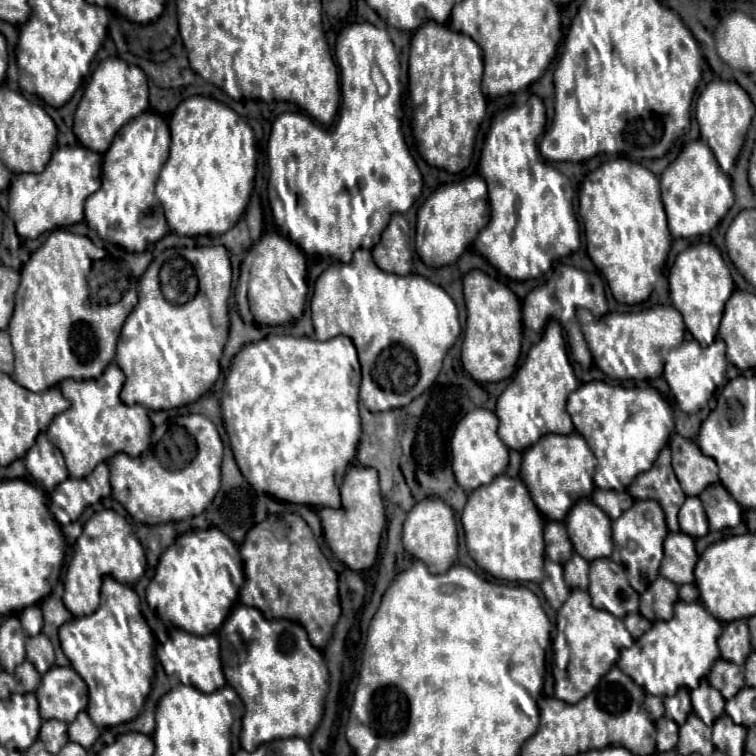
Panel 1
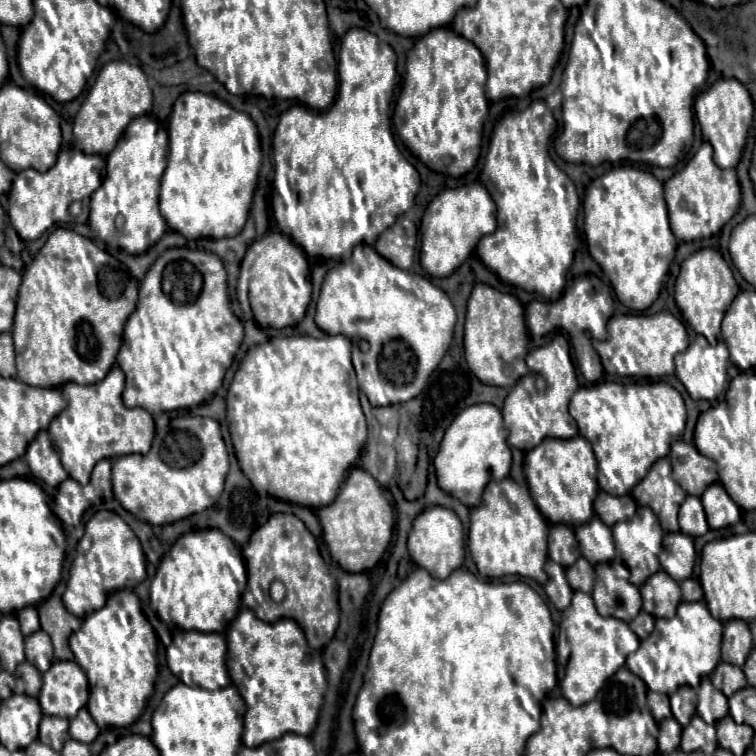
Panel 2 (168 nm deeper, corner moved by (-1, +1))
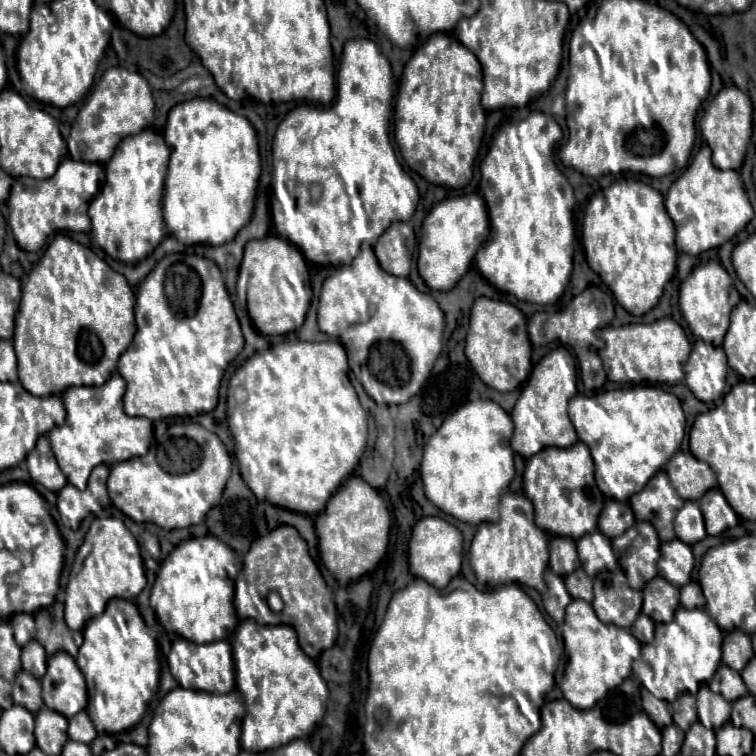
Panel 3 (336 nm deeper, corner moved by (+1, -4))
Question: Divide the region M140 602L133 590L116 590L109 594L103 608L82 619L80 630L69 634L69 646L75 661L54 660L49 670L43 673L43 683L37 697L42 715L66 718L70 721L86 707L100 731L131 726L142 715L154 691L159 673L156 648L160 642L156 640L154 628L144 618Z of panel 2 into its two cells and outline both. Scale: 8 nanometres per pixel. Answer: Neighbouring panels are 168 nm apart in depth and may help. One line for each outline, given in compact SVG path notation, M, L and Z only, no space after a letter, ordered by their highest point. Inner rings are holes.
M133 590L113 591L103 608L86 615L80 630L69 634L75 662L89 682L86 709L100 731L131 726L142 715L155 688L159 673L156 648L160 642L144 618L140 602Z
M54 660L43 673L43 683L37 697L42 715L75 718L86 707L89 682L75 661Z

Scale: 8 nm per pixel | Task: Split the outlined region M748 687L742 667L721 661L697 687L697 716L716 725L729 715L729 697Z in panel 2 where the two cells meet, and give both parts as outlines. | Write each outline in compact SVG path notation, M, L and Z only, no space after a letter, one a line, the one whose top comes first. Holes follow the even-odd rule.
M724 661L717 664L716 669L709 675L709 680L727 697L731 697L735 692L748 687L742 667Z
M703 677L697 691L697 716L707 724L716 725L729 715L729 697L711 684L709 677Z

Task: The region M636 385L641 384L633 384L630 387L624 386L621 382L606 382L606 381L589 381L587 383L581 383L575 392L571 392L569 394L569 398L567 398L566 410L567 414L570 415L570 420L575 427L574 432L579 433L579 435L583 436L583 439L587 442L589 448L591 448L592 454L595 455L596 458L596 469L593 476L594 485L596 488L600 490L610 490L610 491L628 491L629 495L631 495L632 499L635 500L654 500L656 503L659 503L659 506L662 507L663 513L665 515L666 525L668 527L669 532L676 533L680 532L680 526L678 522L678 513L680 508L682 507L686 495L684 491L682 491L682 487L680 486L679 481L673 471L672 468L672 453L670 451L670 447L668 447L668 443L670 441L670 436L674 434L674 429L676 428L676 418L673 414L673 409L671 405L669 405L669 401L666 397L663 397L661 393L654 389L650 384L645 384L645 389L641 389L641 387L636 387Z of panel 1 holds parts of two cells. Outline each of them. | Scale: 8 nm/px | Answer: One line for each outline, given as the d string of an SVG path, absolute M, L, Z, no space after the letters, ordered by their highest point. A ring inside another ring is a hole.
M589 381L581 383L567 398L566 410L575 427L574 432L583 436L595 455L596 469L593 481L600 490L628 491L635 476L651 469L659 452L668 446L670 436L675 433L676 418L668 399L648 383L645 384L645 389L636 385L641 384L635 383L627 388L621 382Z
M666 446L649 471L635 476L628 488L635 500L654 500L662 507L669 532L680 532L678 513L686 495L672 468L672 453Z

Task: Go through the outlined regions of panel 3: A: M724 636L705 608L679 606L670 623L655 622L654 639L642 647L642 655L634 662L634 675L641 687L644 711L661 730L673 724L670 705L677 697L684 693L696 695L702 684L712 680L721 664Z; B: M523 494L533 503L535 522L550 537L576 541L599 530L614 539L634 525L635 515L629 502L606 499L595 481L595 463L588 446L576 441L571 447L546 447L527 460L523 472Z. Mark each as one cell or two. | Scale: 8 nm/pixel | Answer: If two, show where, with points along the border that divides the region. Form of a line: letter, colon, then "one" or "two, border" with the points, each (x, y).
A: two, border (641, 687), (645, 687), (655, 696), (665, 699), (670, 704)
B: two, border (606, 499), (597, 518), (598, 529)

